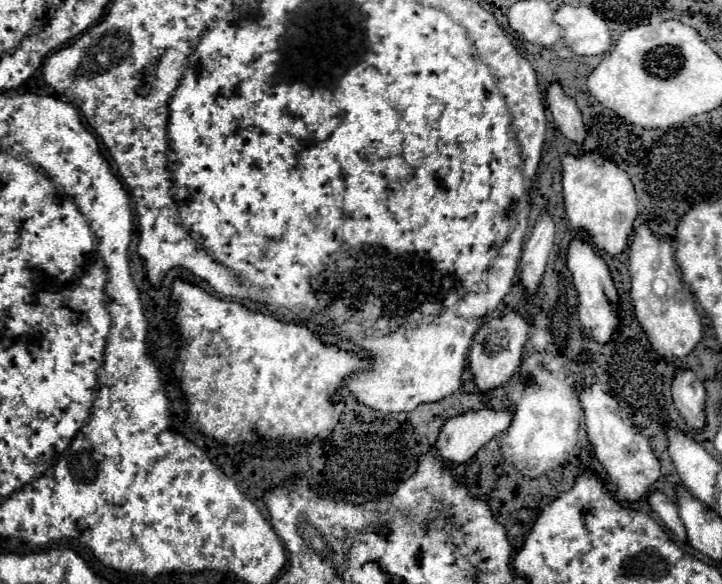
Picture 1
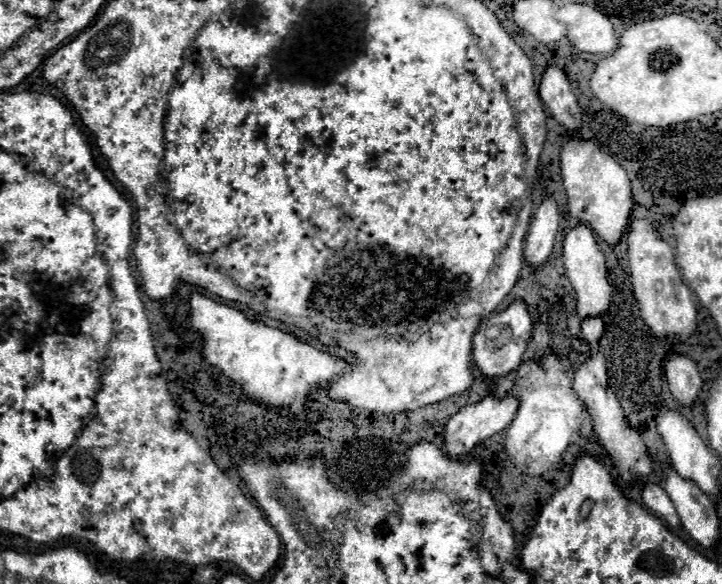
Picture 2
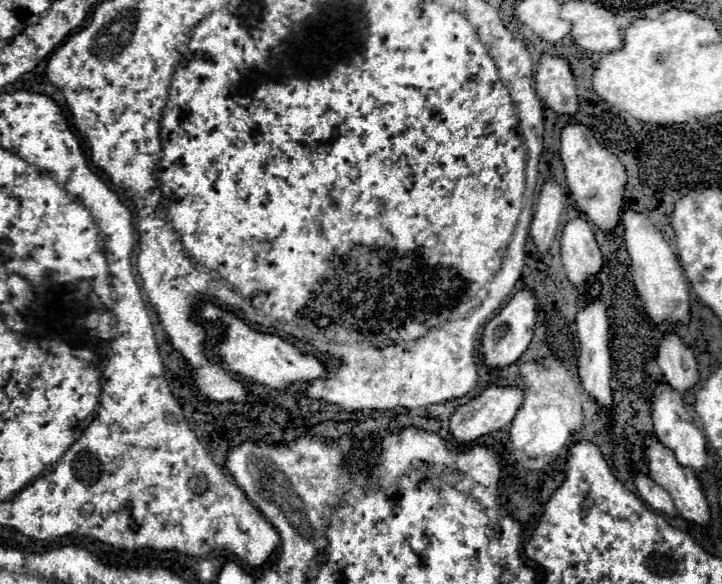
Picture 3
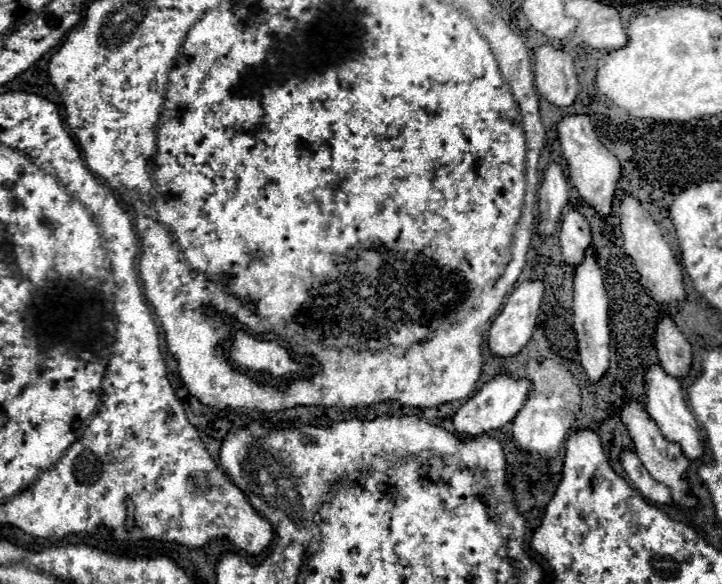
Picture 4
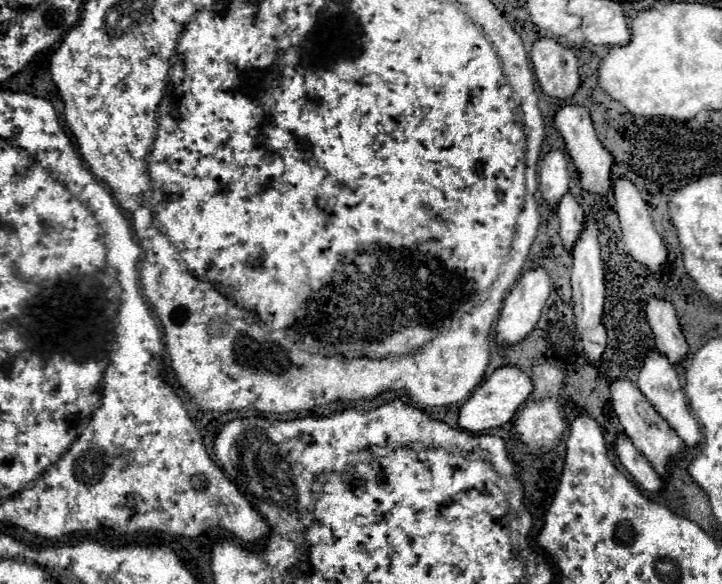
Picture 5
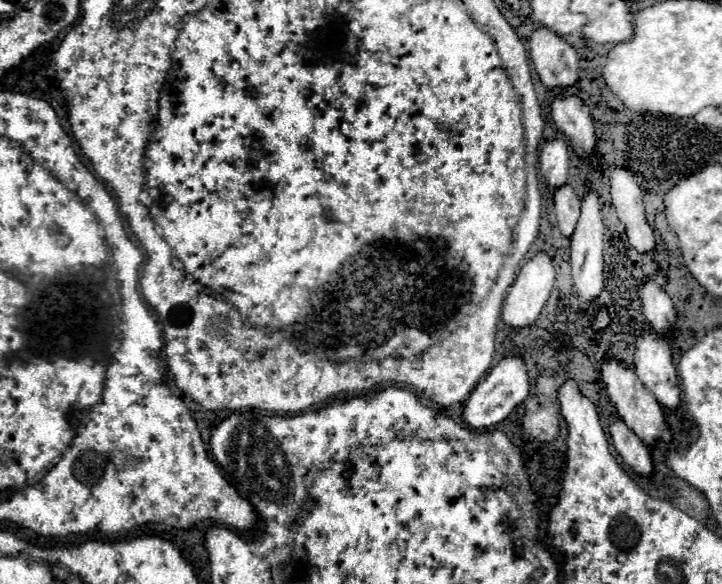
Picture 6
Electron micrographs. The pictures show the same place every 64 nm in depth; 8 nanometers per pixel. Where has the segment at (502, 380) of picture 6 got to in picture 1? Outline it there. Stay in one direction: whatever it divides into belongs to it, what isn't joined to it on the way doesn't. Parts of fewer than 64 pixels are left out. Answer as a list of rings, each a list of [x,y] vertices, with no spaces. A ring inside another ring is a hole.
[[[478,410],[478,412],[466,412],[466,414],[460,414],[460,416],[454,416],[450,418],[440,434],[438,434],[438,440],[434,444],[436,448],[436,454],[450,466],[460,466],[460,464],[466,464],[474,458],[474,454],[486,444],[490,442],[496,434],[504,432],[508,426],[510,426],[510,420],[512,420],[512,412],[494,412],[494,410]]]

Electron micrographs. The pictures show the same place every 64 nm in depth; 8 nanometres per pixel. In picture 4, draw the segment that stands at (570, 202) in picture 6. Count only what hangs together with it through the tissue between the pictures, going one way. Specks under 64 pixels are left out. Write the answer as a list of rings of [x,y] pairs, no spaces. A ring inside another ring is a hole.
[[[566,206],[562,212],[560,246],[562,246],[562,258],[572,272],[584,260],[584,250],[590,246],[594,248],[588,220],[582,214],[578,214],[572,206]]]

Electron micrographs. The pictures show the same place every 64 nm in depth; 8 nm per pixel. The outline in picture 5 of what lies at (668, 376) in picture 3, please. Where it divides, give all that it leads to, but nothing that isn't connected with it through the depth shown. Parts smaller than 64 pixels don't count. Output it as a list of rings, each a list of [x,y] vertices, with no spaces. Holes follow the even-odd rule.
[[[650,298],[646,316],[654,330],[656,348],[660,348],[660,354],[664,354],[672,366],[678,366],[688,356],[688,342],[680,330],[674,306],[662,298]]]

